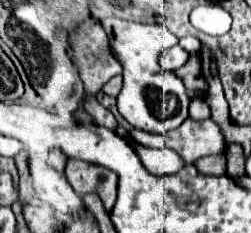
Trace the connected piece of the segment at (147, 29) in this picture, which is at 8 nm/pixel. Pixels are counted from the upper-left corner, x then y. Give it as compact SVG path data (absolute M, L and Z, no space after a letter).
M105 18L103 28L109 36L111 52L123 66L123 88L117 96L119 114L133 128L153 134L167 134L169 130L177 128L189 116L187 88L175 72L165 72L161 68L159 58L167 48L175 46L179 38L161 24L141 24L121 18Z

